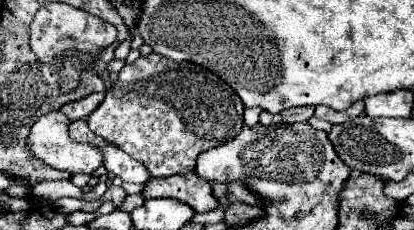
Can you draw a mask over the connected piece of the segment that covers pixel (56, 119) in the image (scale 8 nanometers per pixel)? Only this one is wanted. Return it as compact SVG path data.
M55 111L55 113L47 113L43 115L31 129L31 135L29 135L29 145L31 145L31 151L35 157L39 157L43 163L55 167L55 169L63 169L63 171L69 171L69 169L97 169L103 165L103 151L95 145L89 145L89 143L77 143L69 137L69 119L61 113L61 111Z

